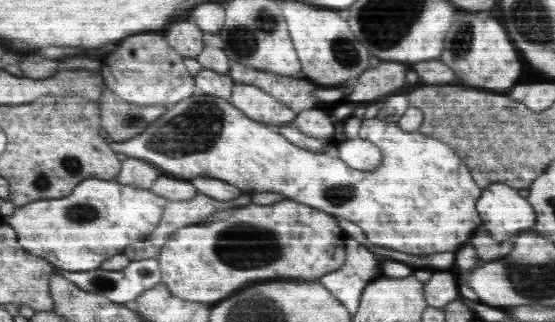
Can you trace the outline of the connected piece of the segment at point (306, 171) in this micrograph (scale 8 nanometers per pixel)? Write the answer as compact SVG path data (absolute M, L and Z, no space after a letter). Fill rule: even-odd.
M197 94L170 110L159 121L132 140L112 142L118 154L148 160L156 166L162 176L193 181L209 177L238 186L243 193L251 196L257 192L278 192L287 199L315 207L333 217L355 222L369 241L378 247L391 248L406 254L456 253L458 248L470 241L474 230L483 220L478 212L478 200L483 189L475 182L471 170L462 158L440 139L418 131L406 131L396 122L380 122L378 118L362 120L358 138L370 140L380 146L384 158L375 170L355 170L335 151L336 144L331 141L324 150L304 150L289 139L284 138L275 126L256 122L248 118L238 107L228 101L208 94Z

